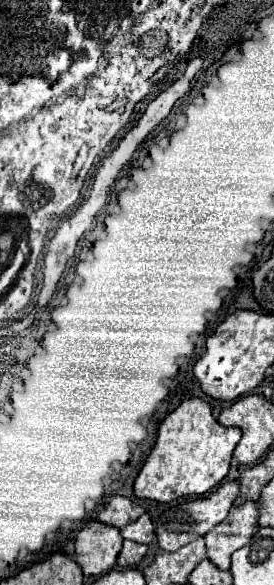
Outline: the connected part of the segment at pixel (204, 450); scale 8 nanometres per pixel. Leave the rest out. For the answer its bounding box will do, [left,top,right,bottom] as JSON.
[134,399,242,503]

